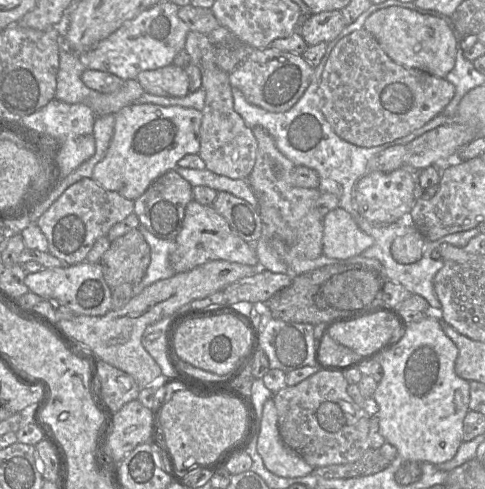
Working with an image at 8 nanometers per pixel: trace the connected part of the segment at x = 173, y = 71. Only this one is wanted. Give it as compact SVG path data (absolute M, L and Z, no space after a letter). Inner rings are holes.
M174 63L155 70L142 71L137 80L145 92L156 96L184 97L190 93L186 70Z

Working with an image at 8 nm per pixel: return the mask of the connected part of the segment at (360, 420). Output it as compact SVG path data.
M318 370L299 384L287 385L273 394L282 441L313 468L353 463L371 448L369 442L370 417L349 396L347 387L348 382L344 373Z

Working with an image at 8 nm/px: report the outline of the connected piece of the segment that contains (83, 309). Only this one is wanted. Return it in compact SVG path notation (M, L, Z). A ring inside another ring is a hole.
M83 261L66 267L42 268L25 276L25 285L42 299L58 302L75 315L103 316L111 310L111 288L106 283L100 263Z

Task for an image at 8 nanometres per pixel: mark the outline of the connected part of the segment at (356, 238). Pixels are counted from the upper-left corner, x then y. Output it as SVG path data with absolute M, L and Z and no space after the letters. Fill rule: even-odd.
M337 207L323 218L323 255L347 259L360 255L373 244L374 239L363 232L343 208Z

